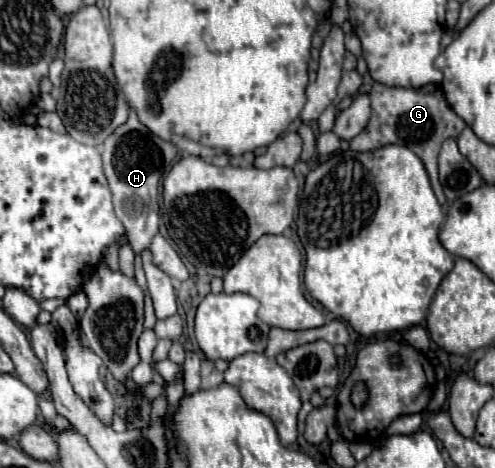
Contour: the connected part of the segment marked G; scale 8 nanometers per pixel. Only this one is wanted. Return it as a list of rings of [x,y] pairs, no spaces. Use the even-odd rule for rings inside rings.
[[[375,83],[371,93],[371,119],[363,133],[359,133],[355,139],[351,139],[353,151],[375,151],[385,145],[405,145],[409,147],[425,165],[433,191],[439,197],[439,203],[445,203],[443,189],[439,185],[437,177],[437,155],[439,147],[445,139],[457,137],[465,121],[449,107],[441,85],[425,85],[419,89],[405,89],[405,87],[387,87],[383,83]]]

